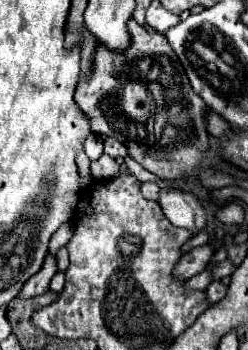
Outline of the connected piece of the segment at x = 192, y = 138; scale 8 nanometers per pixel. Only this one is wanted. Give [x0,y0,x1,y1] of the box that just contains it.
[74,19,208,179]

